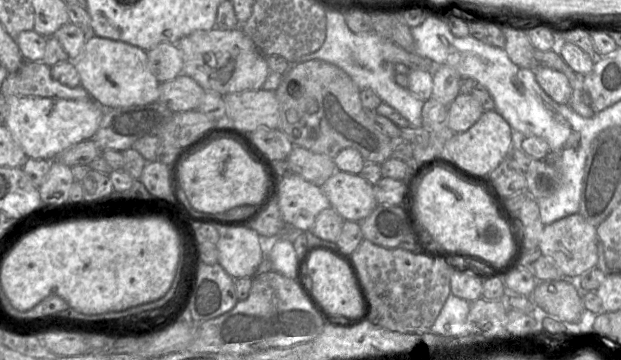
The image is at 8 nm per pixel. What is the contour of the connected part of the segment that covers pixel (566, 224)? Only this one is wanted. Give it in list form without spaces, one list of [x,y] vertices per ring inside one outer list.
[[[576,213],[545,225],[539,242],[539,250],[558,267],[565,278],[579,278],[597,266],[597,241],[596,226]]]

